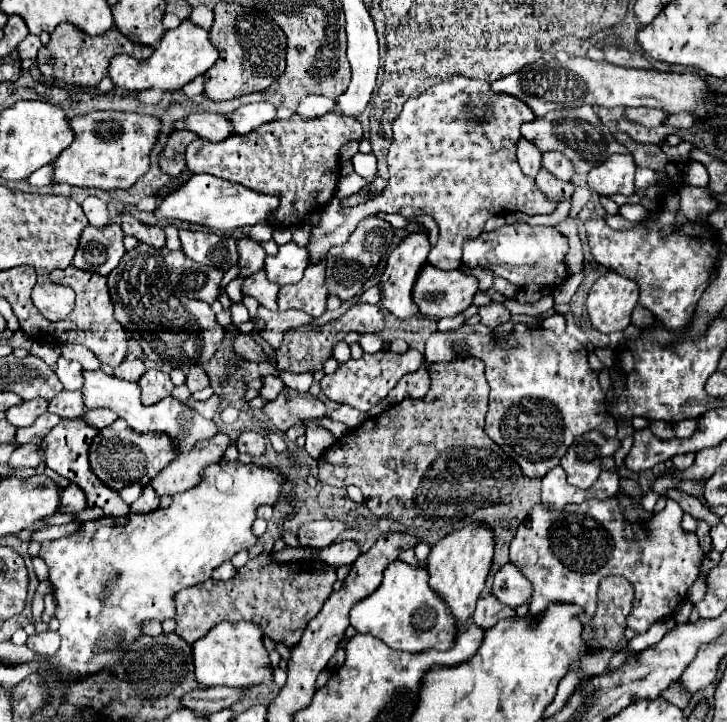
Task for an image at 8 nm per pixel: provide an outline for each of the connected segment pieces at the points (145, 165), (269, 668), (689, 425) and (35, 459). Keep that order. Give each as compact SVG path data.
M89 112L69 120L75 134L69 148L65 148L53 166L51 184L69 184L79 188L125 190L131 188L149 170L149 152L159 134L159 120L155 116L131 112Z
M221 622L211 628L207 636L193 644L195 678L203 686L233 686L249 688L273 680L275 666L269 660L269 652L263 646L263 630L253 622Z
M681 420L681 422L673 424L673 430L675 430L677 438L689 438L697 430L697 420Z
M23 444L23 446L17 446L15 452L11 454L9 468L13 468L13 470L15 468L23 468L23 466L37 468L41 462L43 462L41 446L37 446L37 444Z

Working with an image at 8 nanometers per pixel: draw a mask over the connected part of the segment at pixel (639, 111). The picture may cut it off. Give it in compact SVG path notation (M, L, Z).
M625 108L623 116L635 124L655 128L663 123L668 114L662 110L655 110L655 108Z

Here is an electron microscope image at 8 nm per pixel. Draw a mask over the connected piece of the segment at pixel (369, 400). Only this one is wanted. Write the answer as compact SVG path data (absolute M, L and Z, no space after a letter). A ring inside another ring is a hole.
M391 350L363 354L359 360L351 358L349 362L339 364L333 374L325 374L321 380L321 390L333 402L349 404L361 412L367 412L397 386L401 376L405 376L409 372L417 372L423 362L425 362L425 356L417 350L407 350L405 354L395 354Z

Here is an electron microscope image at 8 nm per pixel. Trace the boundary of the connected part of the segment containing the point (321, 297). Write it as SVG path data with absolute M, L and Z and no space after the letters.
M325 264L307 266L305 276L291 286L283 286L279 292L279 310L301 310L313 318L327 312L327 286Z

